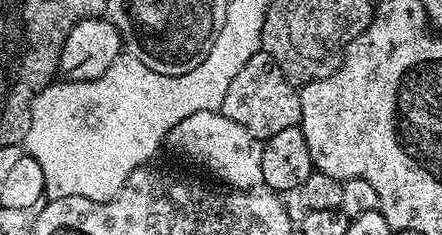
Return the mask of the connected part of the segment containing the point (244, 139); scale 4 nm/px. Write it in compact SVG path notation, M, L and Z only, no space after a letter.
M222 110L193 113L190 117L185 117L185 121L177 121L177 125L173 125L167 134L165 143L175 151L188 151L189 154L196 155L219 178L216 180L222 181L228 188L249 191L262 184L263 143L255 139L249 129L237 125L237 121L229 121Z

